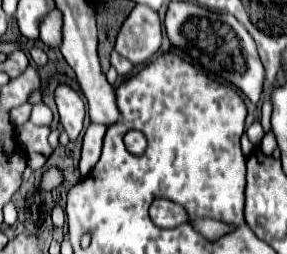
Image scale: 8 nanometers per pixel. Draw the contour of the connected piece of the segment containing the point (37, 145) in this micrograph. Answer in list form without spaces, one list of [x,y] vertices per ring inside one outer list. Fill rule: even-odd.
[[[26,122],[16,128],[16,142],[24,152],[38,152],[50,158],[54,148],[48,142],[48,134],[50,134],[50,126],[34,126],[32,122]]]

